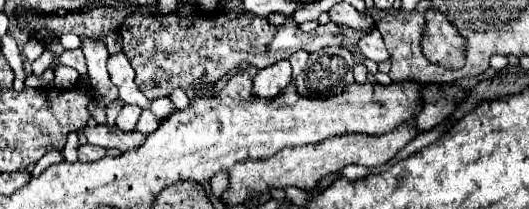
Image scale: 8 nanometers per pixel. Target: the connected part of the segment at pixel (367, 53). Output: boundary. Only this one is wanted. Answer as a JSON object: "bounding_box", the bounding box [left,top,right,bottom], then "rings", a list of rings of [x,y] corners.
{"bounding_box":[359,29,389,63],"rings":[[[373,29],[371,33],[367,33],[365,37],[361,37],[359,41],[359,51],[363,53],[363,57],[375,61],[375,63],[381,63],[381,61],[389,61],[389,53],[385,49],[385,43],[383,43],[383,37],[379,35],[377,29]]]}

